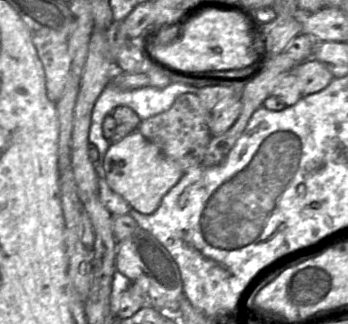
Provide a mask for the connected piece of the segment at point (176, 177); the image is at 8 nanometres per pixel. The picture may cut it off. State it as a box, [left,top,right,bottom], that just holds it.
[103,131,184,214]

